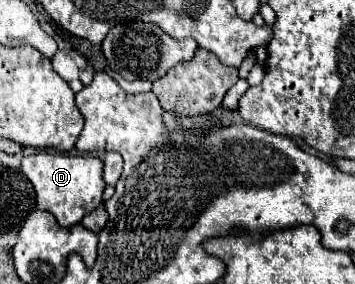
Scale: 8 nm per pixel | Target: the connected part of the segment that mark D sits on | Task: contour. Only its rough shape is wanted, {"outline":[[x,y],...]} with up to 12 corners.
{"outline":[[22,158],[36,206],[60,226],[102,202],[102,160]]}

